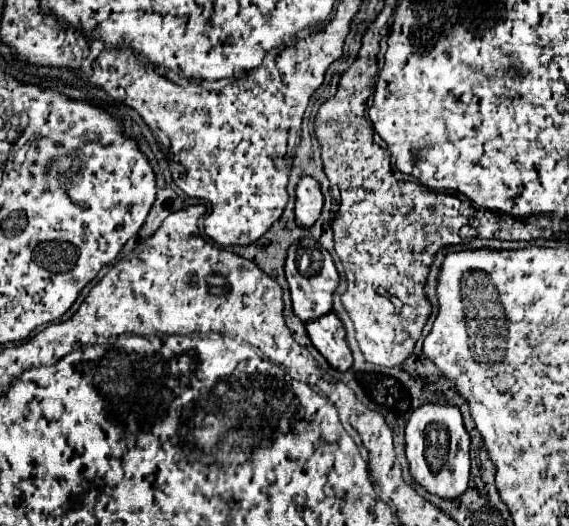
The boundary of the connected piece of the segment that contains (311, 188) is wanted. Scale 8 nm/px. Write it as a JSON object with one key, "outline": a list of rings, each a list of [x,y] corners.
{"outline":[[[302,177],[302,181],[296,187],[296,209],[294,209],[296,225],[302,229],[310,229],[320,217],[322,207],[324,197],[320,185],[312,177]]]}

